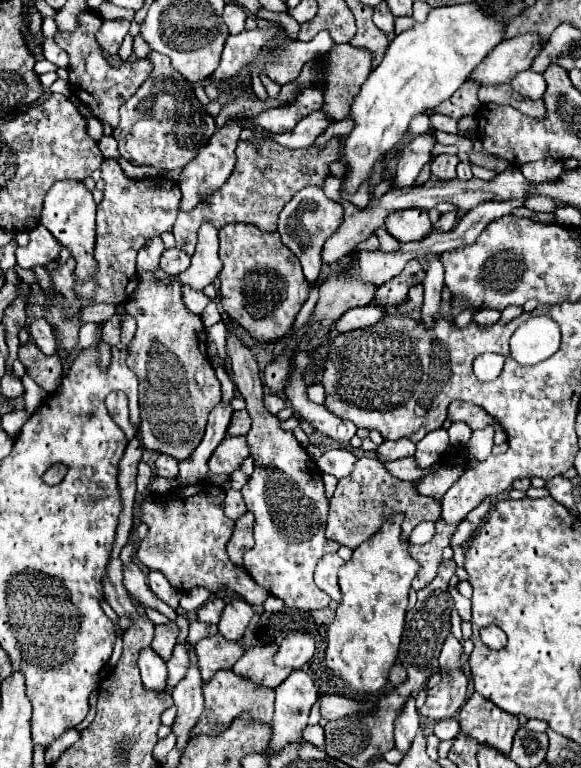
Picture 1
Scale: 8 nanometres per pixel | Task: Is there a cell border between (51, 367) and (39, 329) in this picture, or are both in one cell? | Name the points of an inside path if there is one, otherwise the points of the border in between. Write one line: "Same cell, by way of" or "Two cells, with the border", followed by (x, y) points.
Two cells, with the border (31, 339), (36, 343), (36, 346), (39, 348), (40, 352), (43, 352), (48, 356), (57, 354)

